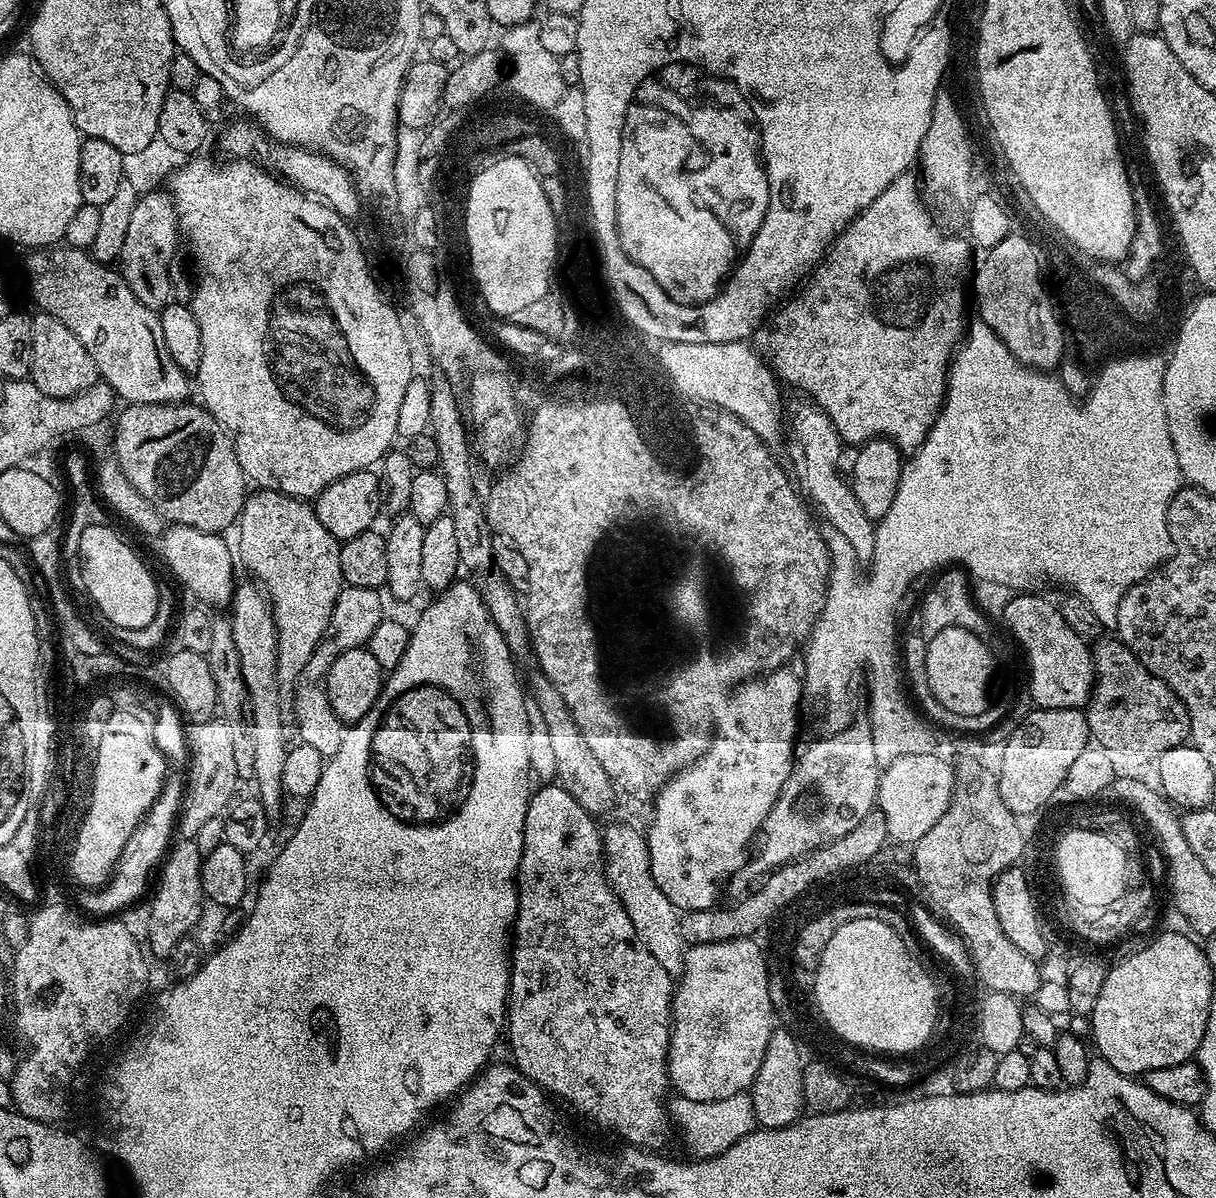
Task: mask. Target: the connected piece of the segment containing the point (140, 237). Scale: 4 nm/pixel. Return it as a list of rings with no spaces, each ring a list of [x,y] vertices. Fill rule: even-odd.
[[[163,191],[160,192],[148,192],[145,196],[143,193],[137,199],[118,261],[118,271],[124,277],[126,286],[134,290],[134,298],[138,298],[142,306],[153,310],[165,308],[172,300],[170,262],[178,254],[176,213],[172,210],[169,197]]]

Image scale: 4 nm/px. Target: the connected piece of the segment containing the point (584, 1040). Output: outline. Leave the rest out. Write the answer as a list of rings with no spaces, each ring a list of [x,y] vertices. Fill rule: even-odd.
[[[548,782],[531,793],[528,802],[528,813],[524,823],[524,849],[520,859],[520,869],[516,872],[516,923],[510,933],[510,971],[508,973],[508,1007],[506,1009],[506,1040],[512,1051],[511,1063],[526,1078],[530,1078],[545,1093],[553,1097],[561,1096],[569,1100],[584,1116],[589,1116],[596,1124],[609,1128],[621,1136],[621,1141],[645,1150],[660,1150],[668,1140],[670,1117],[665,1097],[669,1095],[668,1079],[668,1046],[672,1034],[672,993],[674,991],[673,973],[661,966],[658,958],[642,946],[638,934],[634,934],[634,926],[630,926],[630,918],[618,902],[618,898],[608,885],[604,873],[604,849],[602,834],[597,828],[597,821],[570,798],[570,794],[559,783]]]

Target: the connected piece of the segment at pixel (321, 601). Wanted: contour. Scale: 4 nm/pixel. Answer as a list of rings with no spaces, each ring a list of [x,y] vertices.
[[[269,488],[256,490],[245,499],[244,508],[240,511],[240,519],[238,521],[238,529],[240,528],[240,552],[238,548],[238,560],[248,567],[248,572],[253,581],[262,589],[265,596],[268,597],[269,604],[272,605],[272,613],[274,614],[274,622],[276,623],[276,633],[278,634],[278,654],[276,655],[276,682],[280,685],[281,701],[288,702],[292,699],[292,689],[298,682],[298,674],[302,674],[302,666],[306,666],[306,662],[310,658],[310,654],[314,654],[314,646],[318,646],[318,642],[324,637],[326,626],[330,622],[330,614],[334,610],[334,602],[338,598],[341,588],[345,587],[344,575],[342,574],[342,562],[340,561],[340,545],[341,541],[334,538],[334,534],[330,534],[330,530],[326,530],[326,526],[322,526],[322,522],[318,522],[318,514],[315,507],[307,499],[299,496],[287,496],[281,492],[275,492]]]

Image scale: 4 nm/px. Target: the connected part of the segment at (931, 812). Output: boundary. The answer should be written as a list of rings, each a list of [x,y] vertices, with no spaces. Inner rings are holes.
[[[933,754],[903,755],[889,761],[879,775],[876,800],[882,804],[880,812],[886,822],[889,839],[908,846],[920,841],[946,812],[952,797],[955,769]]]

